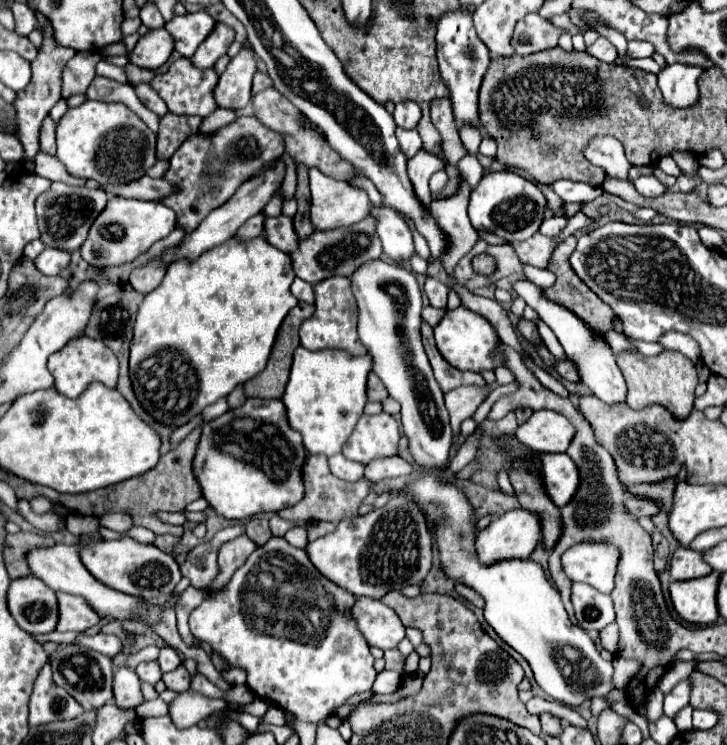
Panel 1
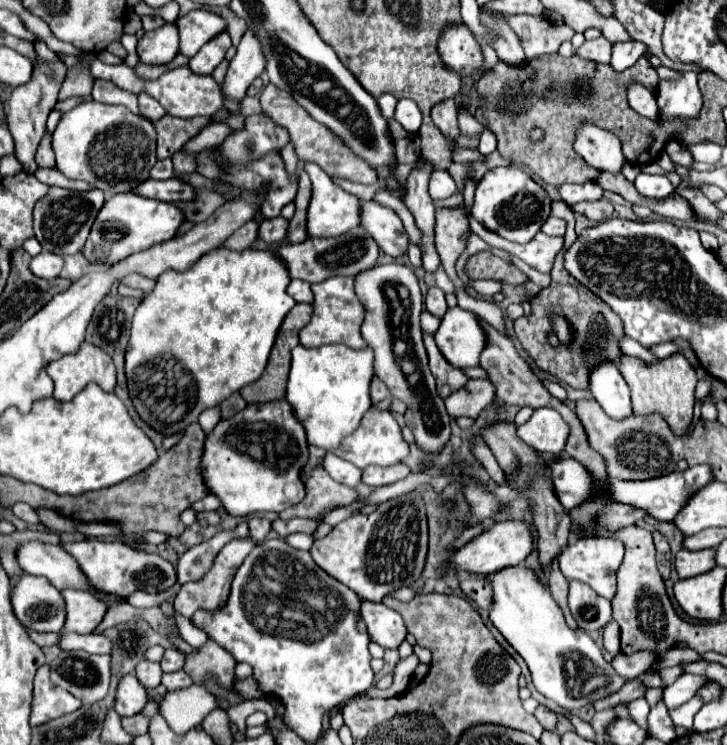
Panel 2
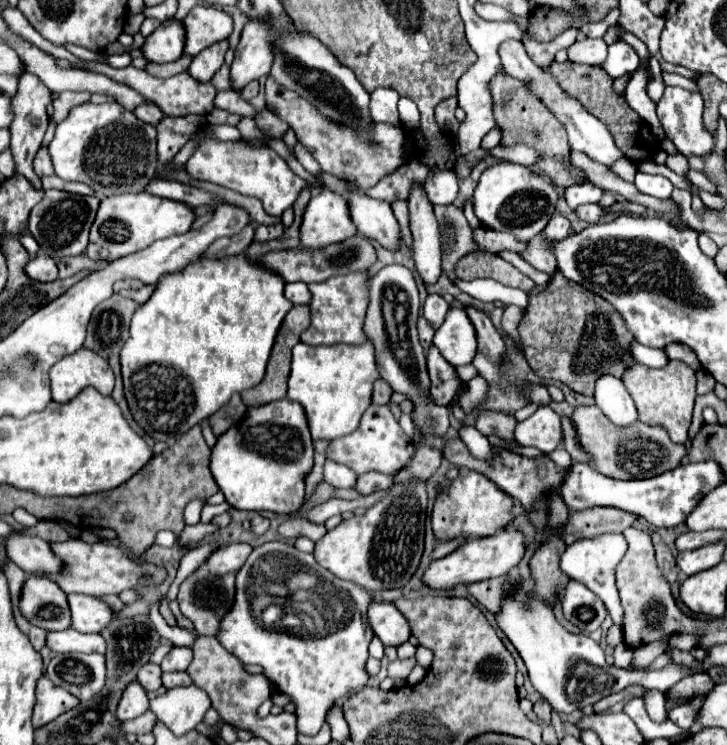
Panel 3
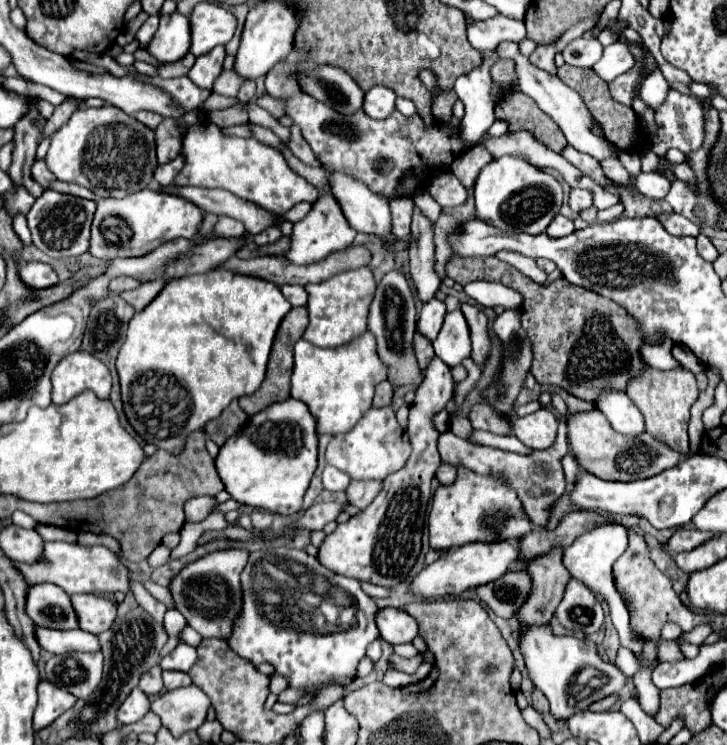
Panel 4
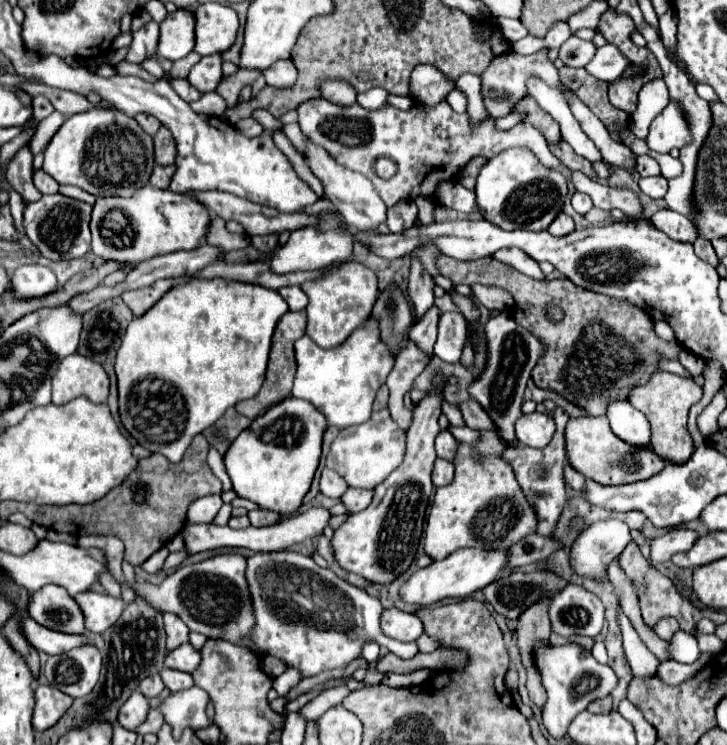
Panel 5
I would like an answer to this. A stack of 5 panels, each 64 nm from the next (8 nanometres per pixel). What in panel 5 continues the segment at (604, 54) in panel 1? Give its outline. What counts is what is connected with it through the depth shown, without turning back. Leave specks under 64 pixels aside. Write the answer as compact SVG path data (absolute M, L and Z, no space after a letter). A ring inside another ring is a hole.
M570 36L558 50L558 58L572 68L582 68L588 64L588 60L592 60L596 48L592 42L580 40L576 36Z

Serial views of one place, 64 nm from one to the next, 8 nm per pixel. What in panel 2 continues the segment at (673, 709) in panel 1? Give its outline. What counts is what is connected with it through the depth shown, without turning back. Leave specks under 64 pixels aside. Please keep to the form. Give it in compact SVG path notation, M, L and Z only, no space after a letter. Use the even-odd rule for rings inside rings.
M682 674L674 684L664 688L664 702L668 706L668 710L684 704L686 700L690 700L692 696L696 696L696 692L710 682L706 676L692 676L692 674Z

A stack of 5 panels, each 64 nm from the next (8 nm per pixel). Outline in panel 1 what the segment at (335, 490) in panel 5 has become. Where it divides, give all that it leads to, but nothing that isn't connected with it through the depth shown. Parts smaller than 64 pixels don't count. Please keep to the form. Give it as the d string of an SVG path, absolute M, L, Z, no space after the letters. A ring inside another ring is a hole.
M336 454L336 456L330 456L328 458L328 466L330 466L330 472L340 478L340 480L348 480L348 482L356 482L362 478L364 474L364 466L358 464L358 462L352 462L348 458L344 458L342 454Z

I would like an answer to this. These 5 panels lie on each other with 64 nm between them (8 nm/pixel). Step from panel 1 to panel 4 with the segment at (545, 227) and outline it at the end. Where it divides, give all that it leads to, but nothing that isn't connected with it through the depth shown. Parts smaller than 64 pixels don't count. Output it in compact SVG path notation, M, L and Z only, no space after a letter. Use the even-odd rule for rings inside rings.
M558 214L558 216L550 222L550 226L548 226L546 234L548 234L550 238L562 238L562 236L572 234L574 230L576 230L576 228L574 228L574 222L572 222L570 218L566 218L566 216Z

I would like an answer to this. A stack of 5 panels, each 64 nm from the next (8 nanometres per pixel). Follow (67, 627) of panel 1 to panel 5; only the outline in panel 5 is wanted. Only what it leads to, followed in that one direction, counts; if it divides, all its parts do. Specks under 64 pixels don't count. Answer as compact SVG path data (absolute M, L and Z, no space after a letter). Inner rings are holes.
M82 592L76 596L84 616L86 616L86 630L90 632L104 632L108 630L124 612L126 604L122 598L112 598L110 594L102 592Z

